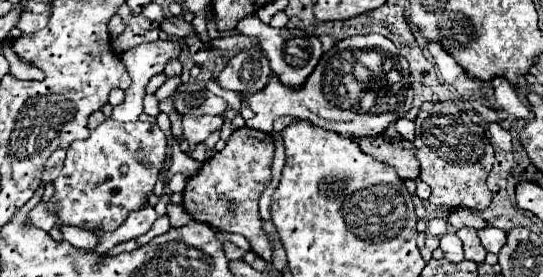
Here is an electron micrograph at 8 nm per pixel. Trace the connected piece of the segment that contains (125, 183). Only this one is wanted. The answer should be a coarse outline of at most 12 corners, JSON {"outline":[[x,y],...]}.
{"outline":[[105,120],[67,148],[47,212],[113,232],[147,204],[167,138]]}

